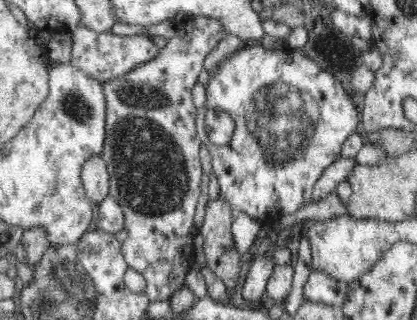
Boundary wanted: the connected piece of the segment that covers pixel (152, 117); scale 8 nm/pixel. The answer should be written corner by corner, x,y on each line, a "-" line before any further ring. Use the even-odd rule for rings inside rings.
208,16
189,17
177,24
176,34
167,41
165,47
159,50
158,55
152,61
146,61
146,63
134,67
132,71
128,71
128,73
124,73
124,75
120,75
114,79
102,80
102,88
104,88
104,97
106,100
106,139
101,156
104,158
107,171
109,172
109,196
121,206
125,216
124,227
126,232
128,232
128,236
124,243
122,243
122,256
127,261
129,268
135,269
140,275
145,277
147,284
144,293
147,294
150,302
169,299
177,289
180,289
184,285
184,278
192,268
192,247
196,237
194,215
201,193
202,177
199,152
202,145
201,140
197,136
197,125
195,124
197,120
197,108
194,106
194,102
192,102
192,89
198,83
198,75
203,70
202,65
204,59
206,59
206,55
227,34
224,26
222,26
222,22
218,22
214,18
208,18

